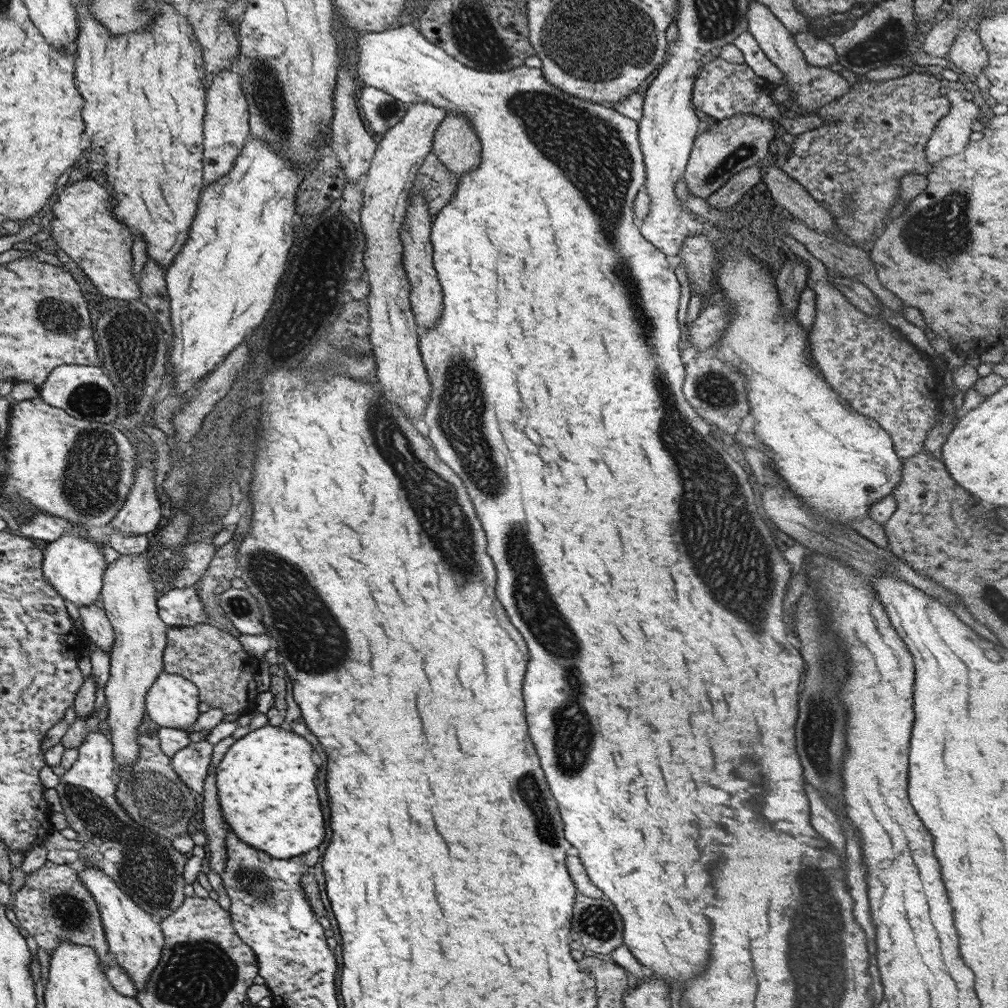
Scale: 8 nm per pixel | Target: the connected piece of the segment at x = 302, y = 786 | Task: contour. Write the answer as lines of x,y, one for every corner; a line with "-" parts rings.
269,724
236,739
216,767
216,788
224,820
238,840
280,860
322,844
324,816
314,788
318,766
310,754
312,748
302,736

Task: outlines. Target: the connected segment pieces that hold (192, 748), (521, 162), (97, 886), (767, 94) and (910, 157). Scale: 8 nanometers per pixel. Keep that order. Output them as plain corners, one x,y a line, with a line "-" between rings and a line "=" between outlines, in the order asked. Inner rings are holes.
207,738
191,742
171,757
172,768
180,780
194,792
203,794
204,783
212,764
213,748
=
403,25
400,28
395,28
394,30
386,30
384,32
371,32
365,33
360,37
357,37
354,42
352,42
352,50
356,54
356,80
359,81
361,86
364,87
374,87
378,90
382,90
394,96
396,100
404,102
407,106
414,103
434,103
438,107
444,107
447,110
447,114
463,114
474,127
474,131
478,133
480,137
481,144
481,161
478,163
478,167
472,171
460,175
457,181
456,192
452,195
452,199
448,201
446,207
442,207
438,211
438,215
433,220
432,230
431,230
431,243
433,244
433,265
436,269
438,280
440,281
443,294
443,309
438,317
438,323
434,327
426,327
424,331
419,333
419,349
422,356
422,360
425,366
425,370
428,374
430,384
432,386
432,392
430,401
428,401
428,407
426,407
426,412
424,412
424,422
428,426
428,439
433,444
435,451
437,452
438,458
442,460
453,472
462,480
464,487
466,488
469,500
472,501
474,510
478,516
478,521
481,523
486,536
488,536
488,556
492,558
496,572
498,572
498,582
496,582
496,596
498,600
502,602
510,622
518,628
518,632
522,634
522,638
526,640
526,646
528,646
528,654
530,654
530,660
528,660
528,668
526,668
526,676
524,676
524,684
522,684
522,696
524,696
524,706
526,706
526,722
528,722
528,732
532,736
532,742
536,746
536,754
540,756
540,764
544,768
544,776
546,776
546,782
548,782
548,788
552,792
552,796
556,798
558,802
558,812
562,816
562,822
564,822
564,836
566,840
570,841
572,846
578,848
578,857
584,864
586,874
589,879
602,890
603,894
607,897
612,904
614,904
615,909
621,914
623,920
623,940
626,946
630,949
630,952
634,957
642,964
645,971
666,981
668,987
672,990
678,990
678,984
680,988
684,986
684,982
702,972
706,968
706,962
708,962
708,950
710,950
710,942
708,942
708,932
712,928
712,916
716,916
716,912
712,912
712,904
706,904
704,906
704,896
706,896
706,888
710,888
710,874
706,874
706,868
708,864
712,862
710,860
710,854
716,852
720,848
720,840
728,840
724,836
724,824
728,822
728,818
736,818
736,810
730,810
730,808
736,808
742,804
742,796
736,792
740,786
738,786
738,780
736,780
736,774
734,774
734,762
732,758
756,758
756,764
760,766
762,770
762,776
764,776
764,786
766,790
760,794
760,802
764,804
766,808
766,816
770,818
770,824
776,822
776,824
782,824
782,830
786,830
786,838
780,838
780,840
796,840
796,844
806,844
808,838
818,838
822,844
820,846
832,846
833,844
827,841
823,836
818,834
810,822
810,807
809,800
804,794
804,780
802,780
802,766
800,766
800,758
796,754
796,746
794,746
794,726
796,726
796,718
798,718
798,688
800,688
800,678
802,678
802,672
804,672
804,660
800,656
800,652
792,646
790,642
790,636
786,634
786,626
784,626
784,620
782,620
782,600
784,600
784,592
786,592
786,584
790,580
790,563
782,558
780,550
774,546
774,540
772,540
772,534
768,530
768,526
764,524
760,512
758,512
758,506
756,506
756,498
754,498
754,490
750,485
750,478
748,474
744,472
744,468
740,465
739,461
736,462
736,456
729,454
725,451
725,439
716,436
712,432
712,425
708,424
698,413
692,408
692,405
688,402
688,399
684,396
682,390
682,384
684,382
685,376
685,366
681,358
681,343
683,342
683,337
685,336
685,329
678,325
678,300
680,300
680,283
677,279
675,273
675,266
673,261
664,256
658,248
654,246
651,242
648,242
639,231
639,227
634,218
634,211
632,206
634,204
634,198
636,198
638,192
646,186
646,170
644,164
644,156
641,151
641,146
639,143
639,122
636,120
631,120
613,107
601,105
599,102
594,103
590,100
584,100
560,89
554,87
554,85
548,83
542,74
541,68
530,68
525,65
519,66
515,69
510,69
507,71
491,73
482,72
480,70
474,70
468,68
465,64
460,64
458,60
452,58
449,54
444,53
438,46
431,44
428,40
425,40
424,35
418,28
411,25
-
680,606
738,606
742,608
742,624
744,624
744,634
742,634
742,658
738,658
736,666
728,666
726,662
726,654
724,656
718,656
714,654
716,648
712,648
712,642
706,640
704,632
698,632
698,626
696,630
692,632
678,632
678,608
-
684,638
694,638
694,656
692,654
684,654
=
84,868
78,872
78,877
80,877
86,889
92,893
92,897
96,899
109,952
114,954
116,962
130,980
133,981
138,991
146,988
152,972
158,967
159,961
162,959
165,939
160,923
156,922
150,916
150,913
144,912
102,870
98,870
98,868
=
717,58
703,65
698,73
694,81
692,104
718,122
742,113
772,120
780,113
780,105
774,102
771,95
775,87
771,81
760,78
746,63
735,64
=
915,73
904,75
890,80
874,80
867,82
865,80
859,81
853,84
846,94
832,101
824,107
820,107
816,112
820,117
828,120
826,125
818,129
812,129
804,133
798,134
796,140
792,143
792,152
788,157
788,160
781,168
800,183
817,201
824,205
824,207
833,216
836,222
836,226
844,228
844,232
856,242
857,245
866,245
870,247
873,244
874,239
877,237
877,232
881,231
883,226
882,222
888,218
890,209
896,204
896,196
898,196
898,190
900,190
900,180
908,173
927,175
931,168
928,166
928,159
926,159
926,142
930,140
934,128
937,127
939,121
945,118
950,110
950,99
947,95
942,95
938,92
945,81
941,76
934,76
926,73

